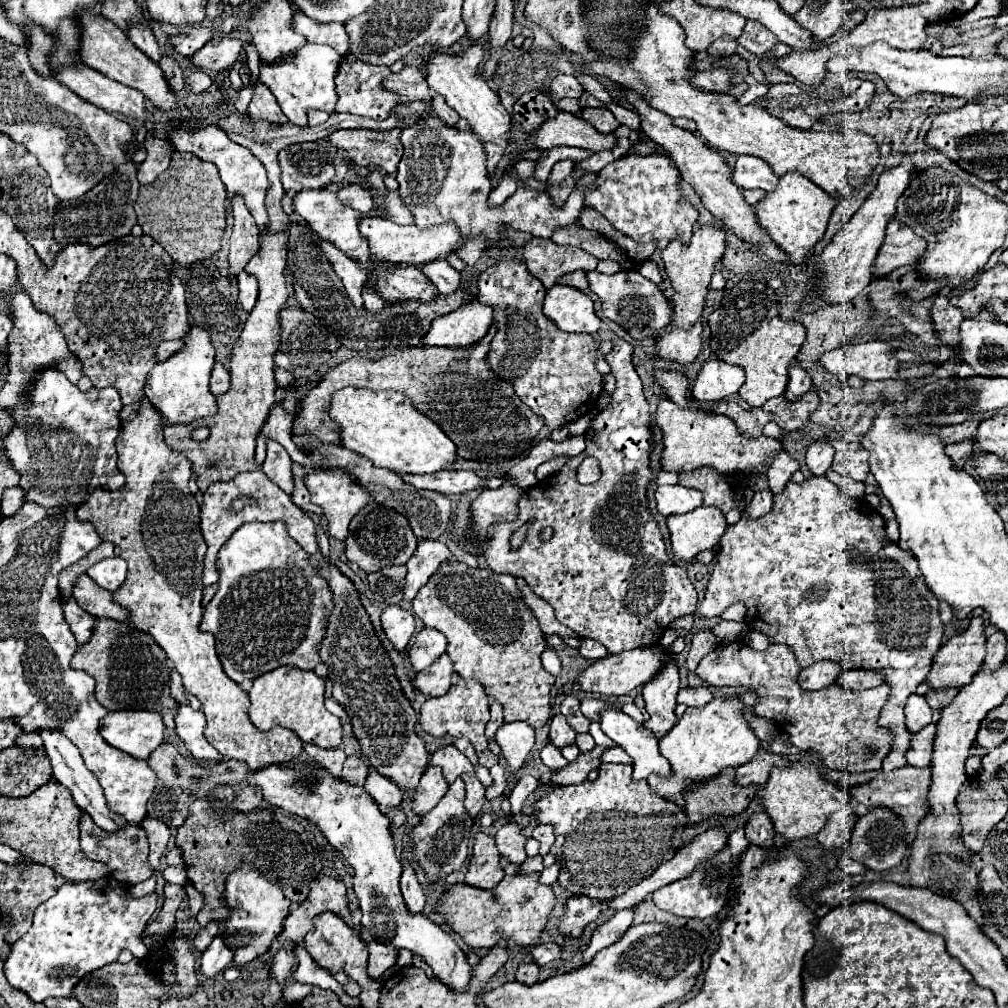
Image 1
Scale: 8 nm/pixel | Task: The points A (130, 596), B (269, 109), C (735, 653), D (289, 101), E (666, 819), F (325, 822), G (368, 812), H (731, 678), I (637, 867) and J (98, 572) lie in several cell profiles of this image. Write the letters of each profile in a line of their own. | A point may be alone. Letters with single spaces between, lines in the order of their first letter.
A
B
C H
D
E I
F G
J

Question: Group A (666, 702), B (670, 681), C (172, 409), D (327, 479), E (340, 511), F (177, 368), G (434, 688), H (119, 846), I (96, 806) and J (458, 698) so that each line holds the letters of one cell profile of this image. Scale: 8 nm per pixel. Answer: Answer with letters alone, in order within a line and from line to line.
A B
C F
D E
G
H
I
J

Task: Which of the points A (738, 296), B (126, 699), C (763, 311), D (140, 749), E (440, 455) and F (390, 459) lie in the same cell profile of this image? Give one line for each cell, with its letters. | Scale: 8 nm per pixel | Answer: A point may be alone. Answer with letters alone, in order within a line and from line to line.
A C
B
D
E F

